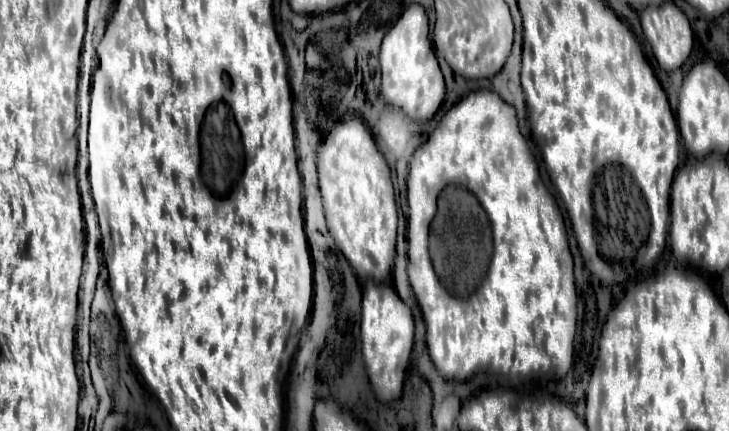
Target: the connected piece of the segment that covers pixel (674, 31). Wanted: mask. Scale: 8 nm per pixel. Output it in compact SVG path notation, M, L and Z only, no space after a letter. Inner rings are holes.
M666 1L660 7L642 11L640 23L660 69L676 71L688 59L694 45L686 15L672 1Z

